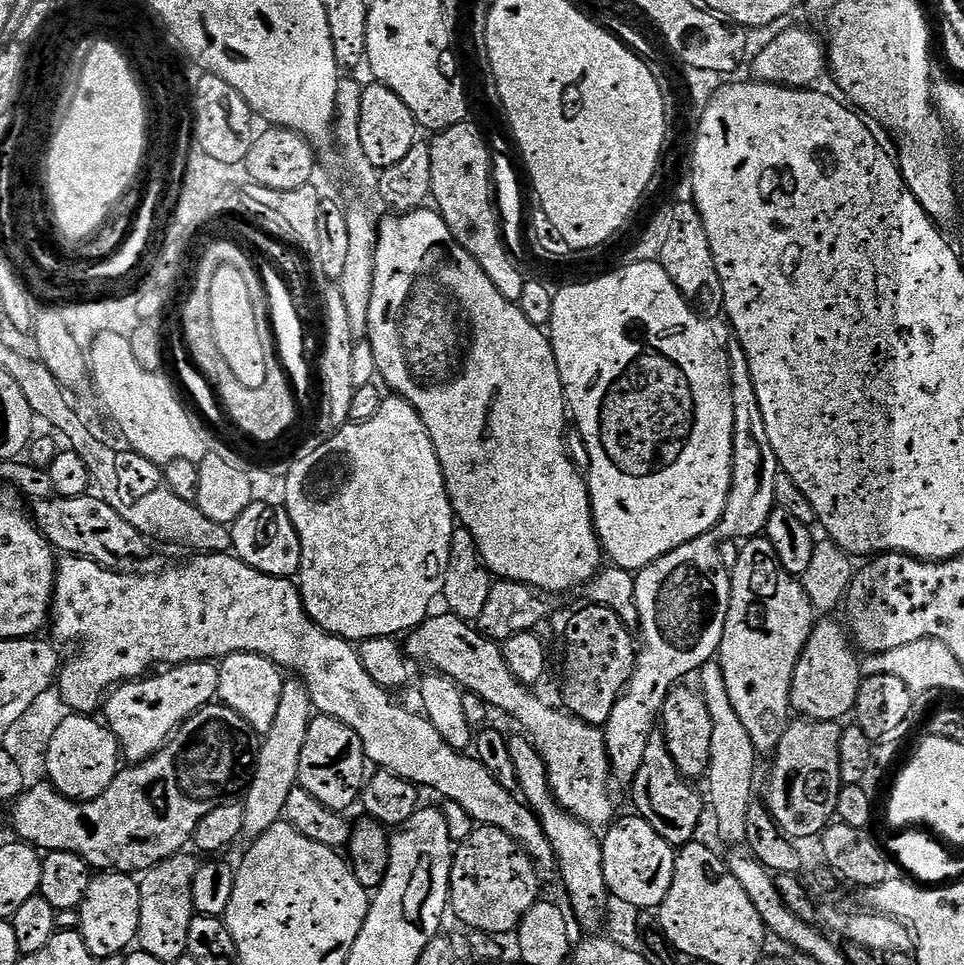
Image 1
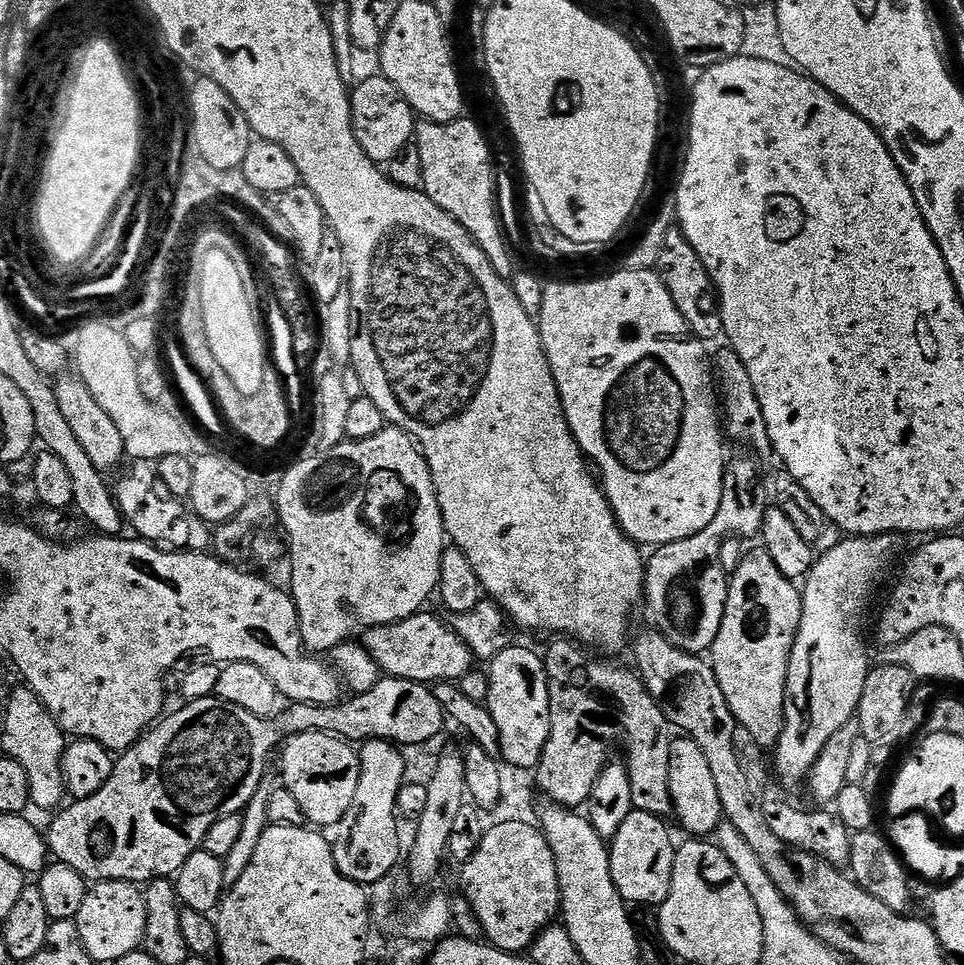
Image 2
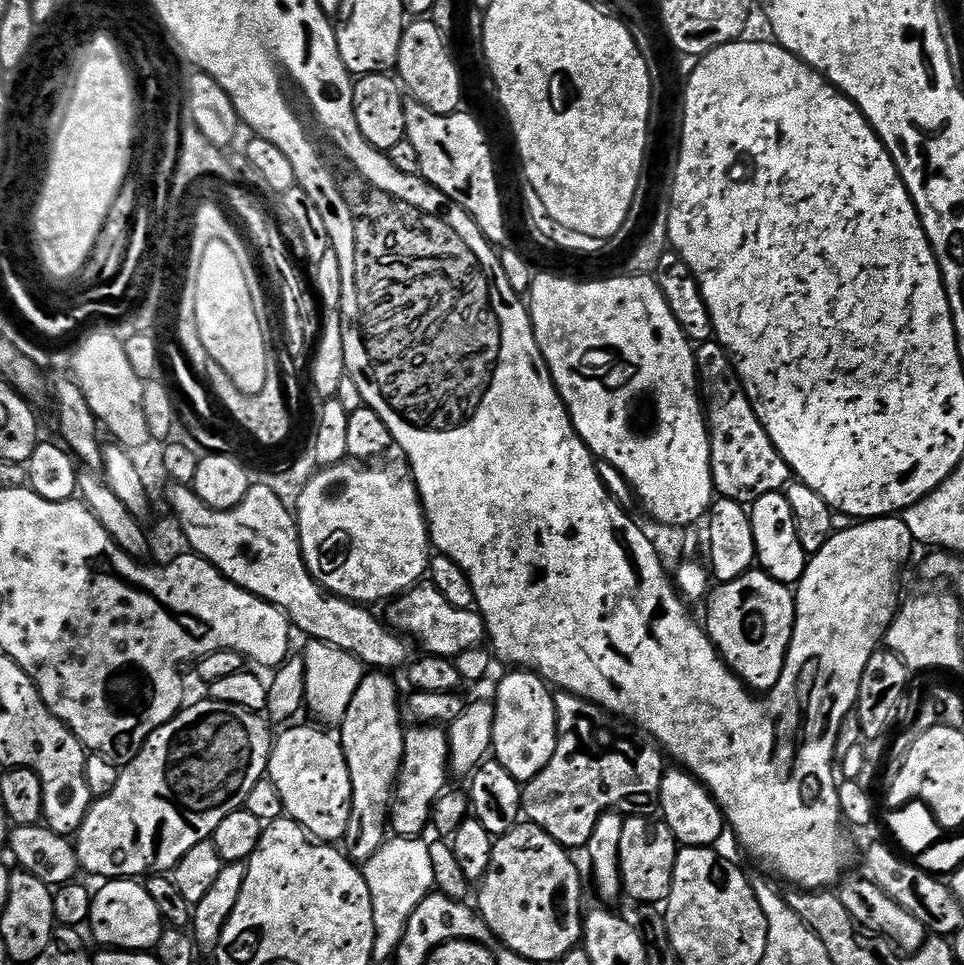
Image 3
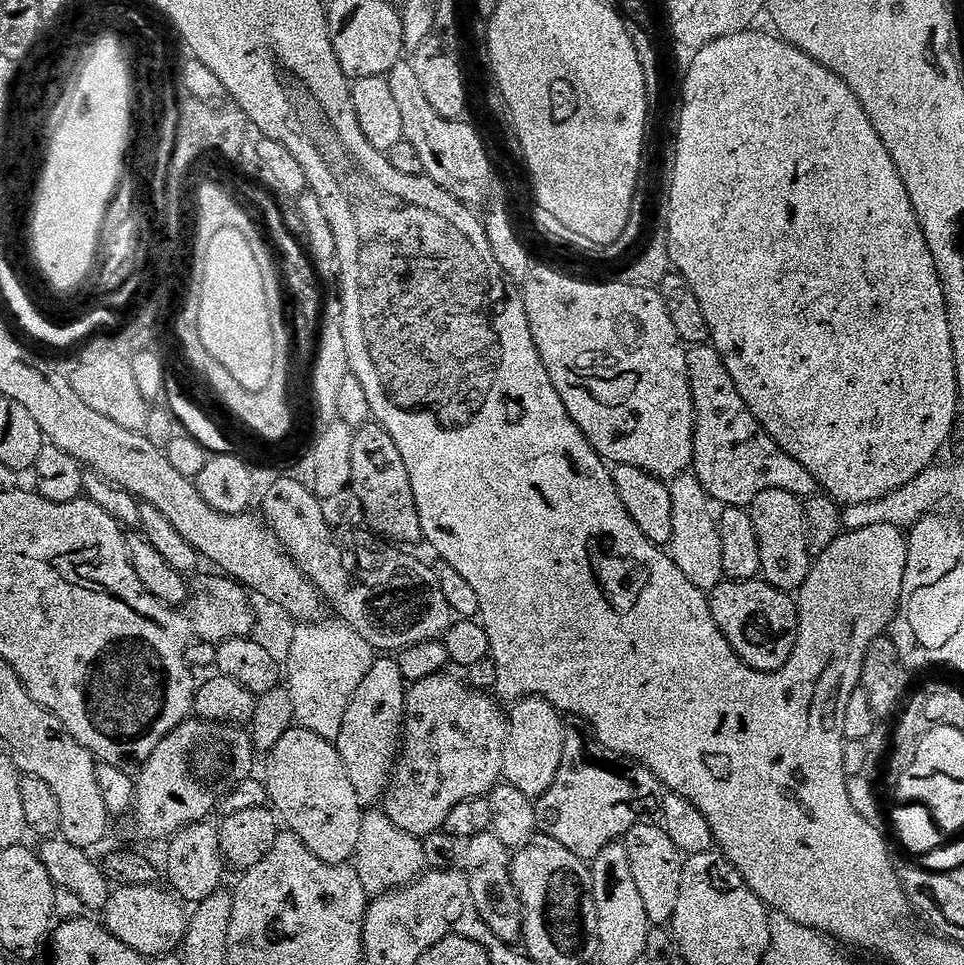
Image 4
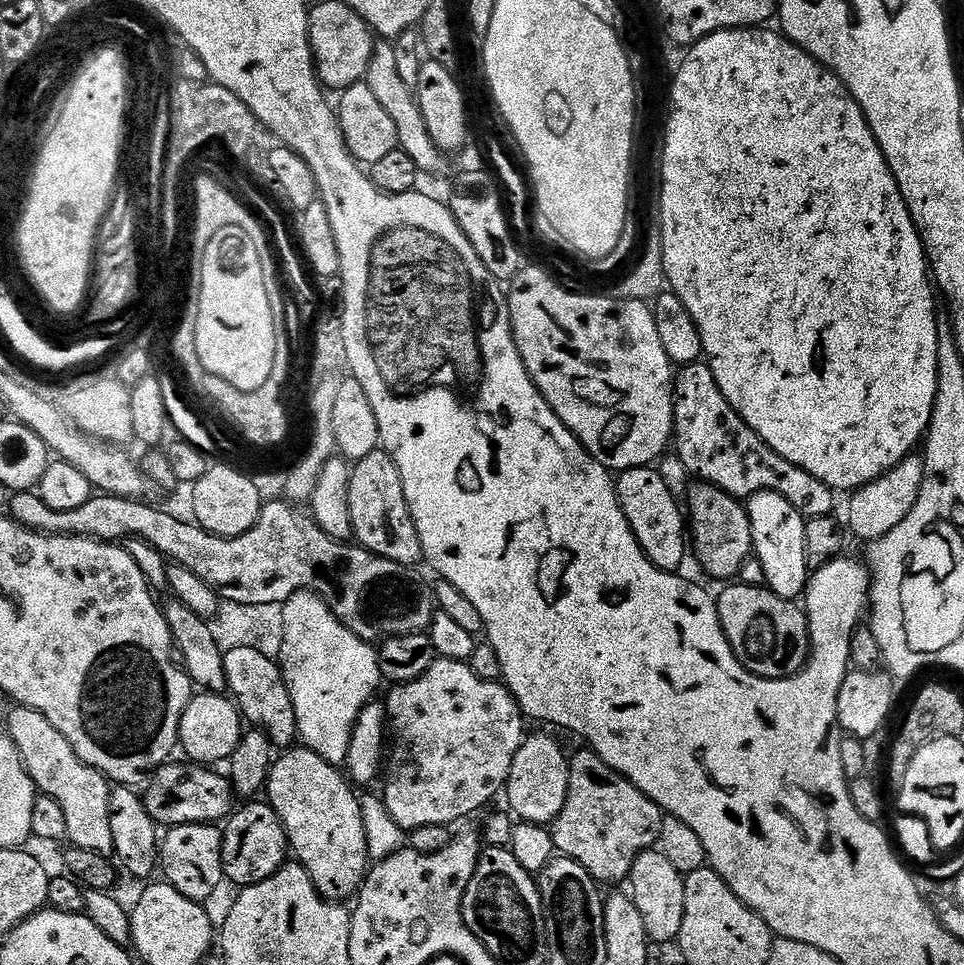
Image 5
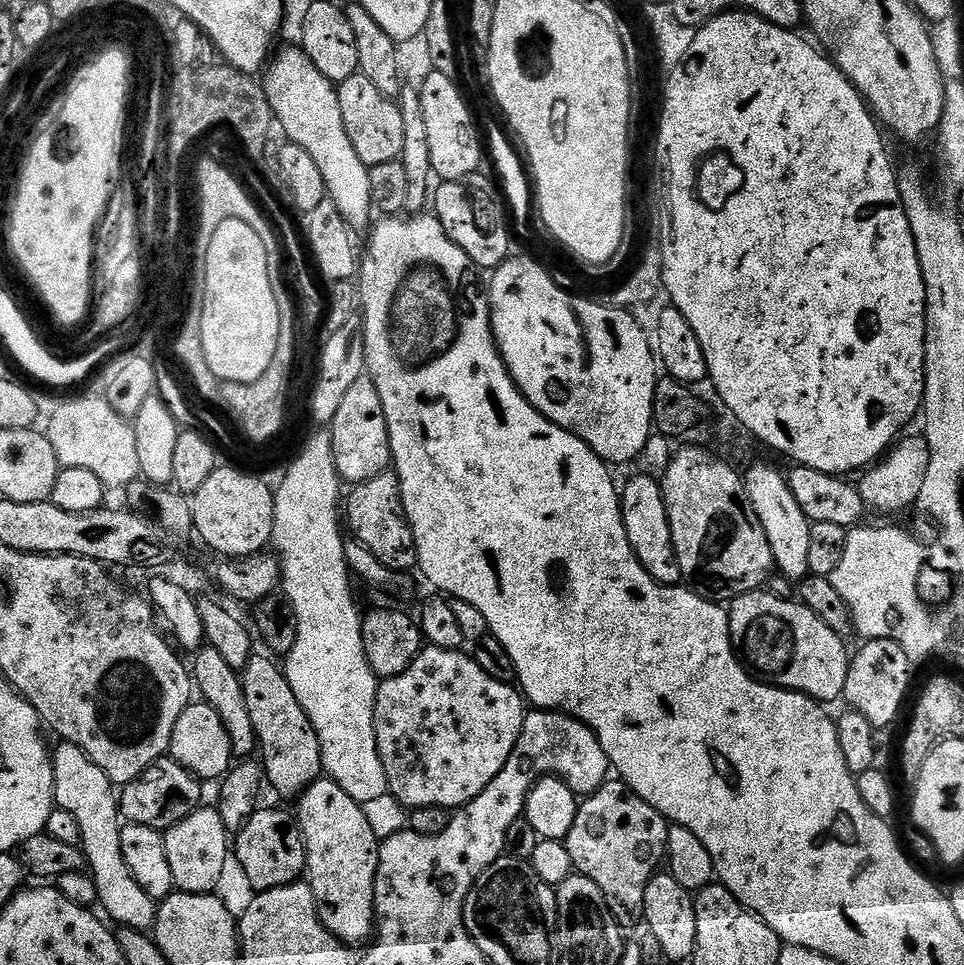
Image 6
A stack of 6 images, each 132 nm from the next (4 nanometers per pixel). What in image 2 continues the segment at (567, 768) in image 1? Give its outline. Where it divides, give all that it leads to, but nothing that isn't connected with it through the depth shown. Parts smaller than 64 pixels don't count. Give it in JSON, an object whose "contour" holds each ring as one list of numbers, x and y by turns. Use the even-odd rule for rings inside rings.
{"contour":[[421,610,397,624,367,629,362,645,384,676,397,676,399,680,413,680,429,686,437,682,458,682,474,668,474,657,466,642,428,610]]}

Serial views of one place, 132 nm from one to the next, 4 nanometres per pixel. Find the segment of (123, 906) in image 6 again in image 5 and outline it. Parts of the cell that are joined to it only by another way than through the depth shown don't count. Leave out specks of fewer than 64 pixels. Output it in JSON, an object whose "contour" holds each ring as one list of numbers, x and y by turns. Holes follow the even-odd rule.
{"contour":[[23,706,13,707,13,712,6,716,8,731,12,733,12,741,20,751,22,762,36,783,37,789,45,796,53,796,66,810,66,830,68,840,75,847,111,853,114,849,114,834,110,834,110,781,103,772,91,768,78,754,74,754,74,746,66,742,64,735,38,710]]}

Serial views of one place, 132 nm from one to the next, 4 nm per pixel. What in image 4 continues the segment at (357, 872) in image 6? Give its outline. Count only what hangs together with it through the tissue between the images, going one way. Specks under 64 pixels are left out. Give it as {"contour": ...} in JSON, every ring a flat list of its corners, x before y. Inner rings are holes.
{"contour":[[294,726,282,734,274,750,266,753,266,760,268,769,262,775,262,783,268,790,271,807,283,823,288,823,287,831,294,833,322,862,347,865,359,846,362,807,335,743]]}

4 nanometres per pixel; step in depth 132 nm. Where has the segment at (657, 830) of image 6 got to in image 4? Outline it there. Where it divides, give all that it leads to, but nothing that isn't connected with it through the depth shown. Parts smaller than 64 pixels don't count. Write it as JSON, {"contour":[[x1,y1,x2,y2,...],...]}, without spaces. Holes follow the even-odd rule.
{"contour":[[569,727,562,742,562,766,554,778,554,786,535,801,536,827,547,839,558,842,579,860,590,862,606,846,623,841,628,831,641,823,652,811,657,811,658,800,652,795,658,781,647,768,623,772,607,768,588,753,588,744,578,729]]}

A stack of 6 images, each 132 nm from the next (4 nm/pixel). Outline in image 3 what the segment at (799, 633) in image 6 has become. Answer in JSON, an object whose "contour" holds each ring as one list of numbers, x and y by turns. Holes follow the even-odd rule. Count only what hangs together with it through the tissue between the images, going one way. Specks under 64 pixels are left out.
{"contour":[[751,570,736,581,713,587,707,604,706,631,721,659,749,689,767,694,782,674,796,625,793,589,770,578,763,570]]}

